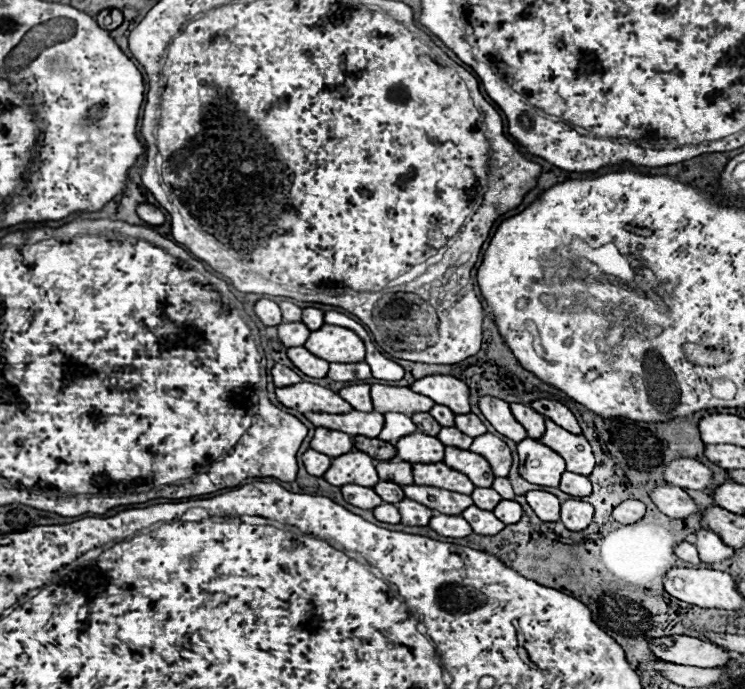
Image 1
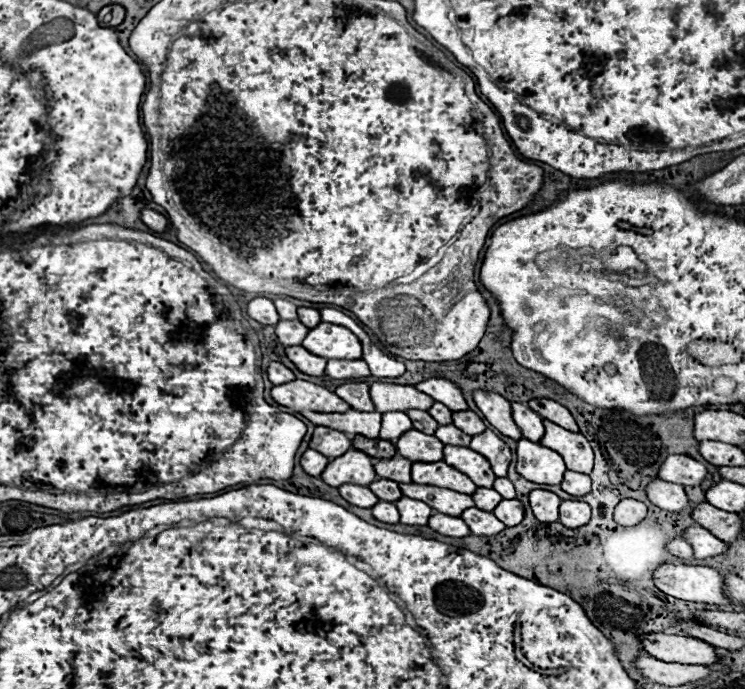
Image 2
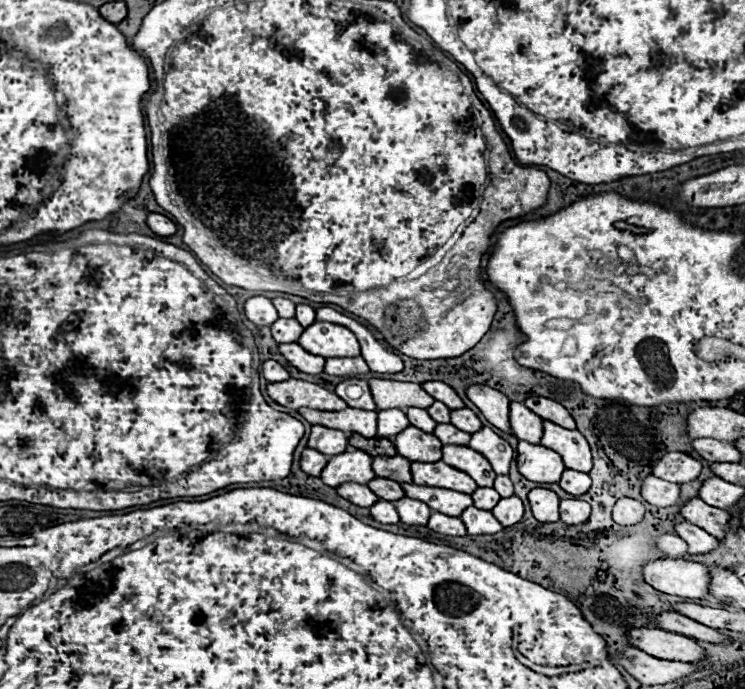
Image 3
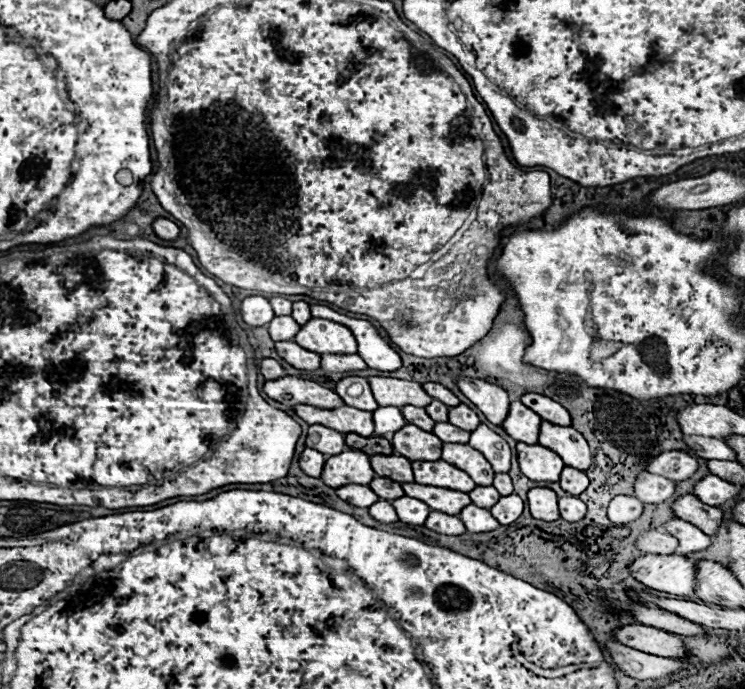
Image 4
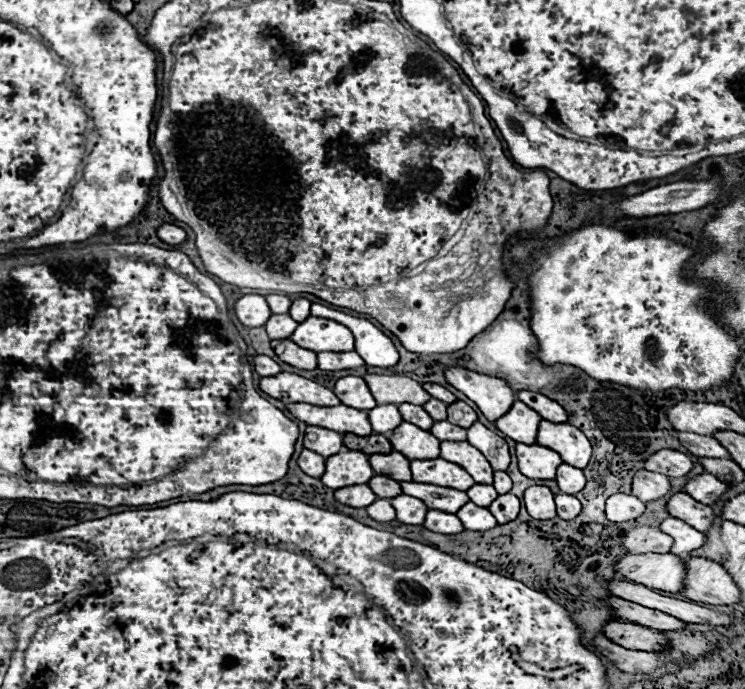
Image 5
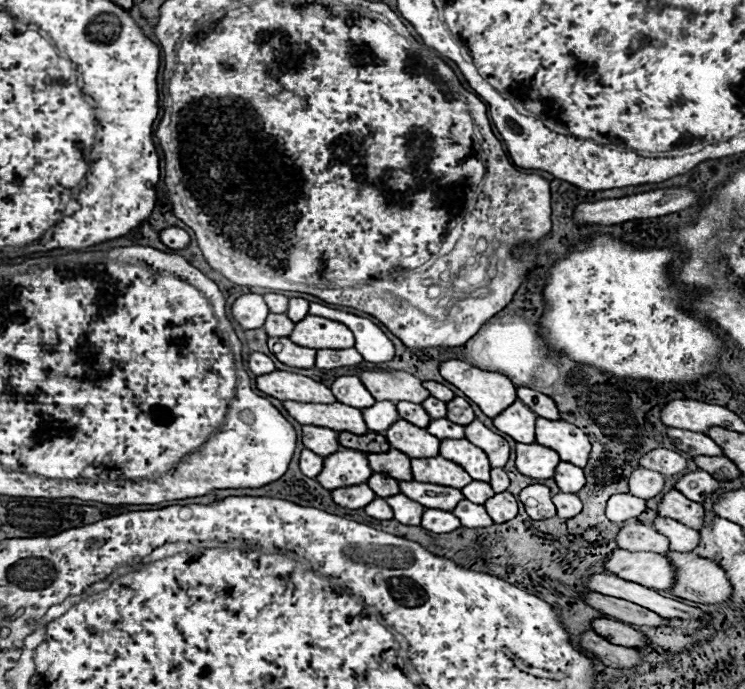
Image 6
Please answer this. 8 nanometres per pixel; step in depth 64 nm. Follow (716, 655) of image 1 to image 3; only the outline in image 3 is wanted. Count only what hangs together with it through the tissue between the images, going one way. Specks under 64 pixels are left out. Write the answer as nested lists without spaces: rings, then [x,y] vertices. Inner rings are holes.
[[[632,628],[628,630],[628,638],[638,650],[662,660],[694,664],[706,658],[706,650],[694,638],[660,628]]]

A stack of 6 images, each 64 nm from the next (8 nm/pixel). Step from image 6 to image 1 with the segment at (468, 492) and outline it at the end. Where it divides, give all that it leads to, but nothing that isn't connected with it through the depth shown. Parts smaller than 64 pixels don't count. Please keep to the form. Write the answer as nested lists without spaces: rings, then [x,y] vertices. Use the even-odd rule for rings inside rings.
[[[476,488],[472,492],[472,500],[474,500],[474,506],[478,508],[494,510],[496,504],[502,500],[502,496],[498,496],[498,492],[494,492],[492,488]]]

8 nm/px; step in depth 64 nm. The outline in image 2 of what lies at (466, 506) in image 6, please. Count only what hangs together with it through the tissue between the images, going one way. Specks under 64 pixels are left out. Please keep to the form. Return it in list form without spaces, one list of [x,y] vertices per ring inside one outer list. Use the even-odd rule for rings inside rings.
[[[468,508],[462,512],[462,520],[466,520],[472,534],[498,534],[502,528],[506,528],[492,512],[480,508]]]

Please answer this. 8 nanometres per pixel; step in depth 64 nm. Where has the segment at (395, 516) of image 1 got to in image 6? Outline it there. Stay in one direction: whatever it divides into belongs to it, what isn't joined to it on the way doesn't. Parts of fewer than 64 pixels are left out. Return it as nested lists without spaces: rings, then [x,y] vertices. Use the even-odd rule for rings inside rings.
[[[384,498],[372,500],[364,510],[366,510],[368,516],[372,516],[372,518],[376,518],[376,520],[392,520],[392,518],[394,518],[394,512],[392,512],[392,508],[386,504]]]

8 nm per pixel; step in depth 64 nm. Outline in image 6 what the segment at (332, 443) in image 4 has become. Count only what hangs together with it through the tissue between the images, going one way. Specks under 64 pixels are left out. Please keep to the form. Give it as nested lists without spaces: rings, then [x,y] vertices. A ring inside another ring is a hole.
[[[304,426],[302,428],[302,442],[318,456],[330,456],[330,452],[338,450],[338,432],[322,426]]]

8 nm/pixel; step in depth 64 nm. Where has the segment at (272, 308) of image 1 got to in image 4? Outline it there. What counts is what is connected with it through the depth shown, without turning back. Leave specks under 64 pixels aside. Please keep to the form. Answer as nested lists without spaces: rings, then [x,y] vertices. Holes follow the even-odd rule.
[[[248,296],[242,300],[242,318],[246,324],[258,328],[258,326],[266,326],[270,324],[270,320],[274,318],[274,310],[270,308],[270,302],[262,296]]]

